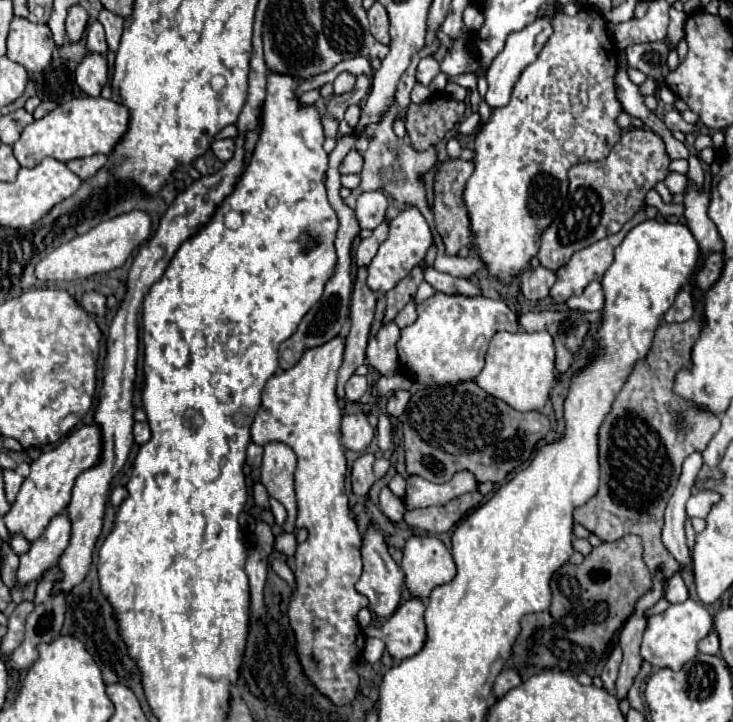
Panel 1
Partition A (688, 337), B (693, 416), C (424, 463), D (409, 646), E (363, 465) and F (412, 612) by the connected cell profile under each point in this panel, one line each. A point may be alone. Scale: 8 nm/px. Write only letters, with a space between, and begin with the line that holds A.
A B
C
D F
E

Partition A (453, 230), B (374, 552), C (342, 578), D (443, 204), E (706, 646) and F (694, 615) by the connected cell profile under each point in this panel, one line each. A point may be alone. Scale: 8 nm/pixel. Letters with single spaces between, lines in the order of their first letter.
A D
B
C
E
F

